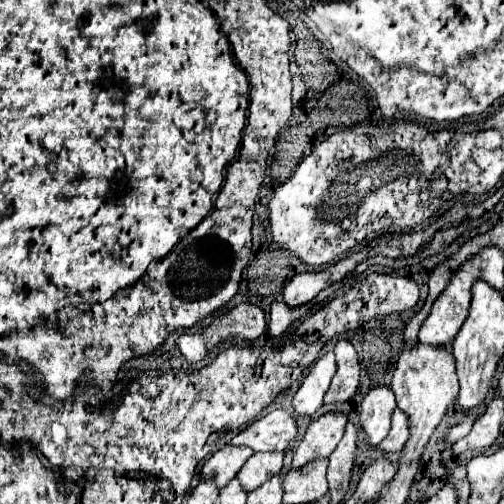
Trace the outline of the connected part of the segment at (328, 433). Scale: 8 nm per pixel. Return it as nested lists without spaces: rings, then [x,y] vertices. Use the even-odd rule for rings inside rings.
[[[322,414],[320,418],[312,420],[294,452],[292,468],[302,468],[316,458],[328,458],[342,440],[344,426],[346,414]]]

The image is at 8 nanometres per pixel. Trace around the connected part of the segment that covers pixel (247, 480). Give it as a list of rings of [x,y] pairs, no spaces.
[[[256,452],[254,456],[248,458],[248,462],[238,472],[236,478],[246,492],[252,492],[258,486],[262,486],[266,480],[270,480],[272,476],[280,474],[282,458],[284,458],[284,454],[280,454],[280,452],[264,452],[264,454]]]

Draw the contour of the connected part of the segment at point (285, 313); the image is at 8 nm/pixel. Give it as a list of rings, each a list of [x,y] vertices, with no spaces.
[[[282,300],[272,302],[270,306],[270,322],[268,322],[268,336],[280,336],[292,324],[292,308],[288,308]]]

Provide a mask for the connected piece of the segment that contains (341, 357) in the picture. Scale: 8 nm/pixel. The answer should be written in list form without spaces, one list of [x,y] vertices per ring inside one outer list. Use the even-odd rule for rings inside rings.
[[[338,340],[336,348],[336,376],[324,396],[324,404],[336,404],[336,402],[350,402],[358,390],[358,378],[360,378],[360,362],[354,346],[348,340]]]

